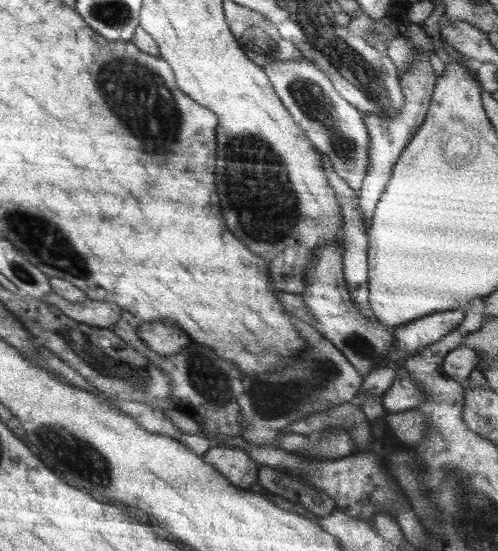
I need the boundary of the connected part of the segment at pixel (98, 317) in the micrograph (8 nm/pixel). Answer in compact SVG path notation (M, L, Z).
M54 292L46 295L45 300L61 309L66 316L74 317L74 320L86 324L94 324L95 327L110 329L124 314L122 308L110 301L86 299L74 302Z

